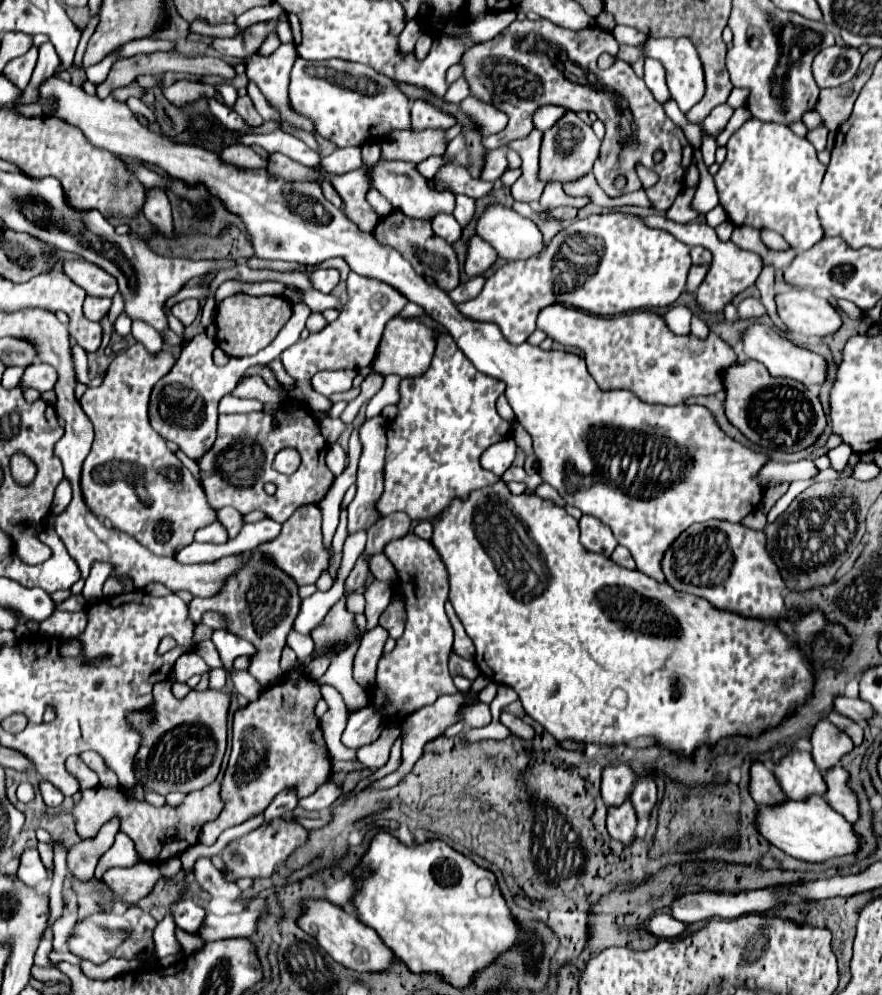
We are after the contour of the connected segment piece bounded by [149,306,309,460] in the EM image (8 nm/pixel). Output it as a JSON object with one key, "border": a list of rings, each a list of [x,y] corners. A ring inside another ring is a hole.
{"border":[[[295,306],[293,316],[285,324],[285,328],[279,332],[279,336],[273,340],[273,344],[267,350],[261,350],[259,354],[251,358],[229,358],[225,366],[217,366],[213,362],[213,350],[215,350],[215,340],[207,336],[206,330],[203,330],[199,336],[195,336],[181,352],[179,360],[171,368],[169,374],[165,374],[151,390],[151,400],[149,400],[149,422],[153,430],[163,436],[165,440],[171,440],[183,450],[189,458],[197,460],[211,448],[215,442],[215,432],[217,432],[217,404],[219,400],[233,392],[237,386],[239,378],[243,378],[245,370],[255,366],[255,364],[267,364],[279,354],[295,344],[299,340],[299,334],[305,328],[305,320],[309,316],[309,308]]]}

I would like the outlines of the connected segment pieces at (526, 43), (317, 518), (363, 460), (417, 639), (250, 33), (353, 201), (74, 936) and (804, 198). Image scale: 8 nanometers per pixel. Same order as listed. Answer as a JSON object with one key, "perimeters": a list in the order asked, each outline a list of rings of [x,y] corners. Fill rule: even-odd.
{"perimeters":[[[[545,18],[515,20],[499,36],[495,36],[495,40],[477,44],[477,48],[467,50],[467,56],[463,56],[463,74],[469,82],[471,94],[495,104],[495,108],[509,116],[507,128],[499,134],[483,138],[483,146],[493,150],[527,136],[527,132],[533,130],[531,116],[535,108],[543,104],[565,106],[571,112],[595,112],[597,118],[605,124],[605,138],[599,158],[593,166],[597,184],[611,198],[641,190],[641,180],[637,176],[637,166],[641,164],[659,174],[659,182],[645,192],[655,210],[667,212],[677,194],[683,190],[683,180],[693,158],[693,148],[689,146],[683,130],[653,98],[643,78],[639,78],[627,62],[617,58],[617,50],[619,44],[613,34],[599,26],[567,30]],[[605,52],[611,54],[615,62],[611,68],[599,70],[597,58]],[[657,150],[663,152],[661,162],[653,160]],[[617,176],[625,176],[627,180],[623,190],[615,188]]],[[[315,504],[297,508],[297,512],[283,524],[279,536],[271,542],[265,542],[259,546],[261,554],[267,554],[265,560],[283,570],[287,576],[295,580],[297,586],[303,584],[315,584],[315,580],[329,568],[331,554],[323,546],[323,534],[321,534],[321,510]]],[[[373,416],[365,420],[359,428],[359,442],[363,446],[361,456],[359,456],[359,470],[357,470],[357,494],[353,502],[349,504],[349,532],[355,530],[367,530],[379,516],[367,516],[371,512],[371,504],[379,500],[379,492],[383,490],[383,460],[385,460],[385,432],[387,432],[387,422],[381,416]]],[[[413,532],[385,544],[383,554],[393,564],[405,606],[405,632],[389,654],[383,654],[377,664],[375,684],[369,690],[369,702],[375,710],[385,708],[387,724],[401,724],[411,712],[435,702],[441,694],[455,694],[457,688],[449,674],[449,656],[453,652],[453,628],[445,614],[447,602],[447,570],[443,568],[433,544],[421,540]]],[[[287,20],[283,22],[257,22],[251,28],[247,28],[243,34],[235,36],[235,38],[215,38],[213,40],[213,48],[225,58],[239,58],[245,60],[249,56],[253,56],[255,52],[259,52],[261,44],[265,42],[265,38],[269,34],[277,34],[277,38],[285,44],[285,42],[293,42],[291,36],[291,28],[287,24]]],[[[317,164],[313,168],[317,168],[321,172],[323,180],[329,180],[333,184],[333,188],[337,190],[337,194],[343,200],[345,216],[351,222],[355,222],[359,226],[359,230],[373,232],[379,216],[375,214],[375,210],[365,200],[365,194],[371,188],[371,184],[367,184],[367,176],[363,176],[365,168],[353,170],[353,172],[345,172],[345,174],[327,174],[319,166],[321,164]]],[[[87,896],[78,898],[79,919],[75,928],[69,934],[69,950],[77,954],[79,958],[91,960],[93,964],[103,964],[109,958],[125,958],[131,960],[137,954],[149,954],[153,950],[153,928],[157,922],[145,914],[139,906],[121,906],[121,908],[111,908],[104,910],[102,905],[98,905],[98,899]]],[[[751,118],[729,138],[727,160],[715,174],[715,186],[719,202],[735,226],[775,230],[791,248],[803,252],[823,238],[817,216],[817,190],[825,170],[805,138],[795,136],[785,124]]]]}

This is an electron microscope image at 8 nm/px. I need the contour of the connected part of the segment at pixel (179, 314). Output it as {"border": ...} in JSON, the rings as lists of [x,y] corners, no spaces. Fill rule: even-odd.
{"border":[[[183,300],[183,302],[179,302],[179,304],[175,304],[173,308],[171,308],[171,312],[173,312],[173,316],[175,318],[179,318],[185,326],[189,326],[189,324],[193,324],[193,320],[199,316],[199,300]]]}

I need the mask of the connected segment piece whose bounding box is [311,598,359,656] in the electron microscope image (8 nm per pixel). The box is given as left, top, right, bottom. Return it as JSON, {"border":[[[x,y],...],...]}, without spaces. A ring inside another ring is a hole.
{"border":[[[341,598],[329,614],[323,618],[323,622],[311,632],[311,638],[317,644],[317,654],[327,656],[327,648],[337,642],[353,642],[357,638],[359,630],[355,628],[353,614],[345,610],[345,598]]]}

